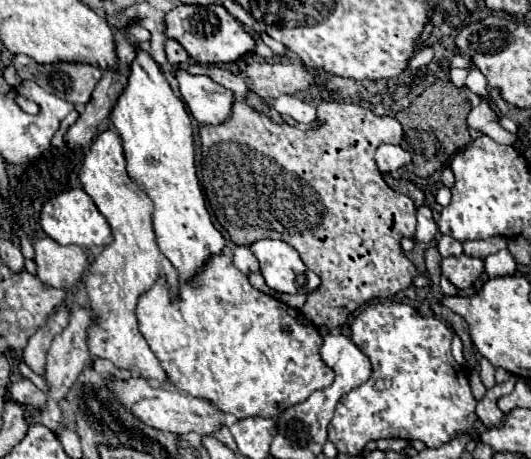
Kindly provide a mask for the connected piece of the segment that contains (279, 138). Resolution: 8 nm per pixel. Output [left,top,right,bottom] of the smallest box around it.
[185,64,417,330]

